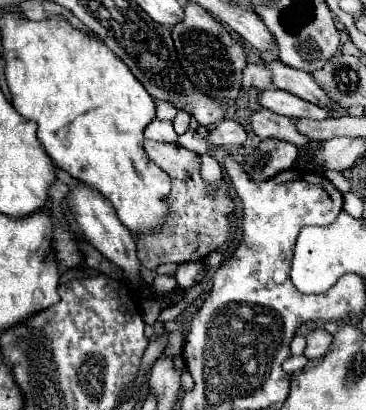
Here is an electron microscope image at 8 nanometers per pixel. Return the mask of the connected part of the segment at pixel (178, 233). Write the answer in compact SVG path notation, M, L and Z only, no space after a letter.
M144 140L146 154L172 178L172 192L168 196L170 212L160 236L140 236L138 258L142 266L154 270L158 264L174 262L200 262L210 252L220 248L232 236L232 220L230 214L236 210L234 200L230 198L230 190L226 180L220 180L216 186L210 186L200 176L200 158L198 154L178 146L178 144L162 144L154 140Z

